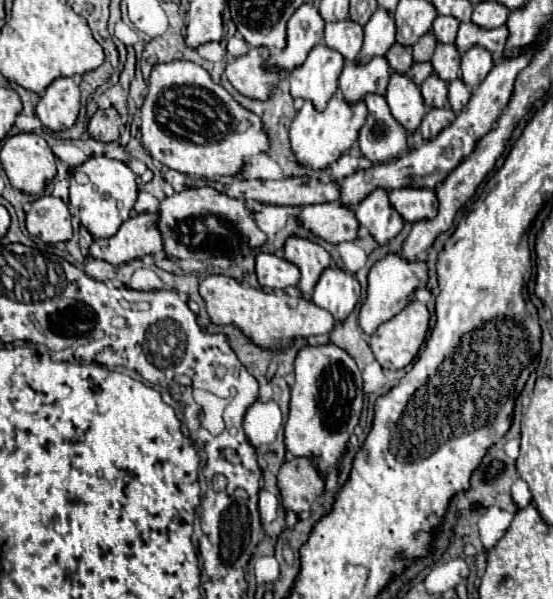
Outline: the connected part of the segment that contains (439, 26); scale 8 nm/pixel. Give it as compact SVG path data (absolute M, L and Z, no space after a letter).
M438 16L434 20L434 26L432 26L436 42L440 42L440 44L452 44L454 38L456 38L458 26L460 26L460 22L456 18L452 18L452 16Z

